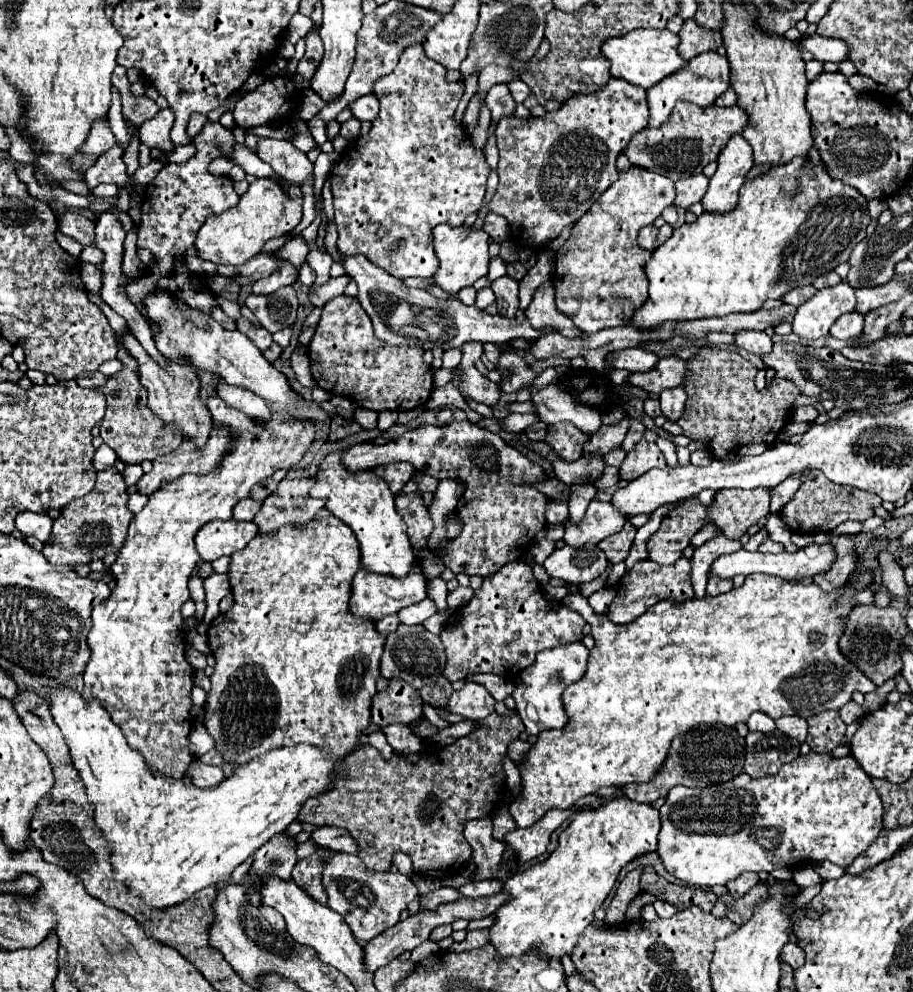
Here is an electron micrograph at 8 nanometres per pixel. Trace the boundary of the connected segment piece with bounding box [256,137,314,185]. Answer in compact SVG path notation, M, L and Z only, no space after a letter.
M260 137L256 145L256 155L264 163L268 163L276 173L280 173L284 179L292 183L300 181L300 185L312 175L312 169L314 169L306 153L298 151L290 141Z

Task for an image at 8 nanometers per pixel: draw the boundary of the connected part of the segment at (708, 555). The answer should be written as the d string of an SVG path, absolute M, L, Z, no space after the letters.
M718 535L710 541L706 541L704 545L696 547L694 551L694 559L692 559L692 587L694 593L698 597L706 595L706 581L708 581L708 571L712 567L712 563L724 555L724 553L734 553L742 547L740 541L732 541L724 535Z

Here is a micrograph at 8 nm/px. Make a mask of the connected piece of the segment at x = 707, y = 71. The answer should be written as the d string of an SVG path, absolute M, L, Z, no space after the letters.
M706 51L706 53L690 59L688 65L684 69L680 69L680 73L674 73L672 77L666 77L664 81L660 81L660 85L654 85L652 89L648 89L648 105L650 105L650 123L648 125L658 127L660 123L664 123L670 117L672 107L676 105L678 99L696 103L700 107L712 105L716 101L716 97L730 87L730 75L732 73L730 73L728 59L716 51Z

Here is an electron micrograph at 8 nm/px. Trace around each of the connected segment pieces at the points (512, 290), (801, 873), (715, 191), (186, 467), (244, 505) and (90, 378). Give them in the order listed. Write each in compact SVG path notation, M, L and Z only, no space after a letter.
M504 275L492 283L492 291L496 295L498 313L504 317L515 317L518 311L518 281Z
M806 866L793 872L793 880L799 887L804 889L817 885L822 878L811 866Z
M740 133L732 135L718 157L718 169L710 179L708 191L702 197L706 211L726 213L738 205L738 193L748 171L754 165L752 149Z
M222 425L212 429L212 435L210 435L208 443L206 443L202 449L196 449L192 441L186 441L186 439L184 439L182 445L180 445L174 453L160 455L160 457L156 457L156 459L152 461L152 471L150 471L150 473L144 473L144 475L138 479L138 483L136 483L138 493L142 493L142 495L152 495L152 493L160 487L162 481L174 481L176 477L180 477L180 475L184 475L184 473L200 473L200 475L210 473L210 471L218 465L220 457L228 451L230 445L232 445L232 435L230 435L228 427L222 427Z
M248 497L248 499L242 499L234 507L234 519L236 521L252 521L258 511L260 511L260 501L254 501Z
M94 371L94 373L80 373L76 377L76 383L82 385L82 387L100 387L100 385L104 385L104 381L106 381L106 375L102 375L98 371Z

